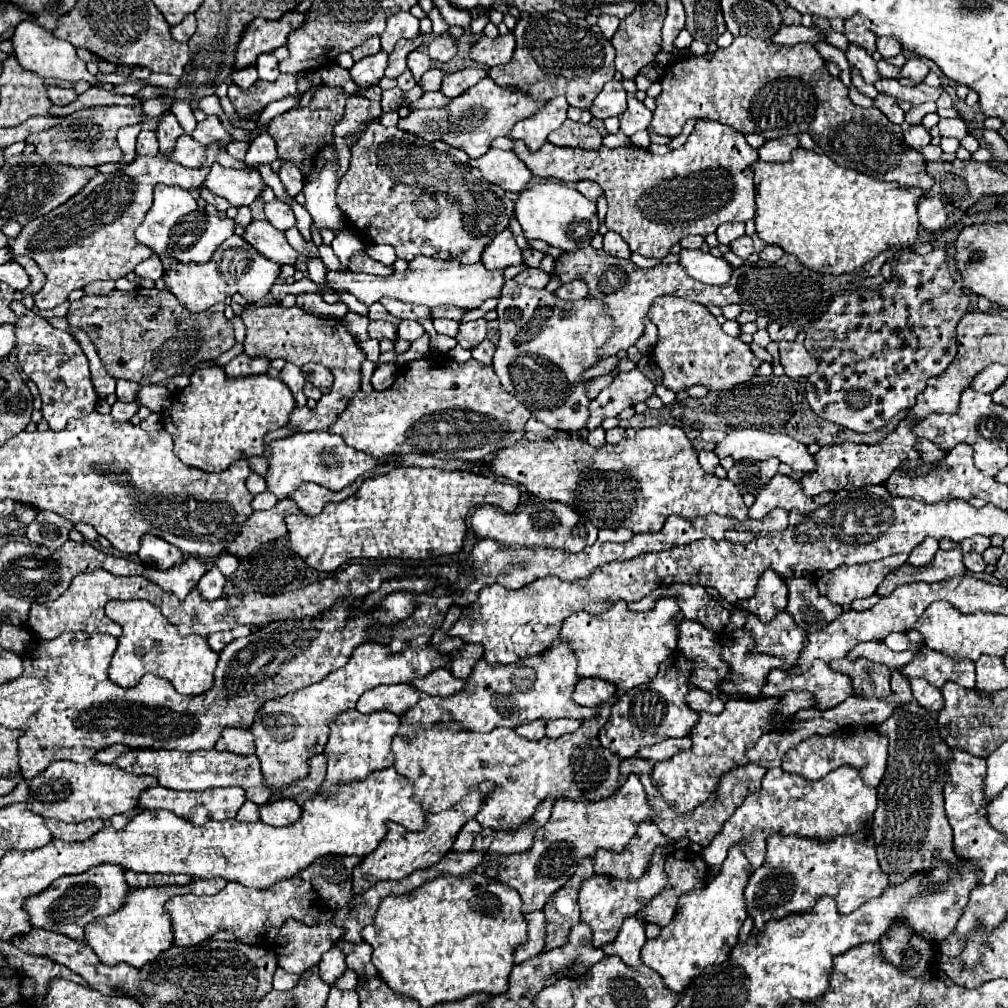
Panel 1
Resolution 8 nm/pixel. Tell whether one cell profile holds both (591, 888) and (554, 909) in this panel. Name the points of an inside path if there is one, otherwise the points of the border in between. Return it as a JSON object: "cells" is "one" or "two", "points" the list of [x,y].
{"cells":"two","points":[[581,920],[580,908],[578,905],[578,893],[581,884],[586,879],[590,879],[590,877],[593,877],[595,874]]}

